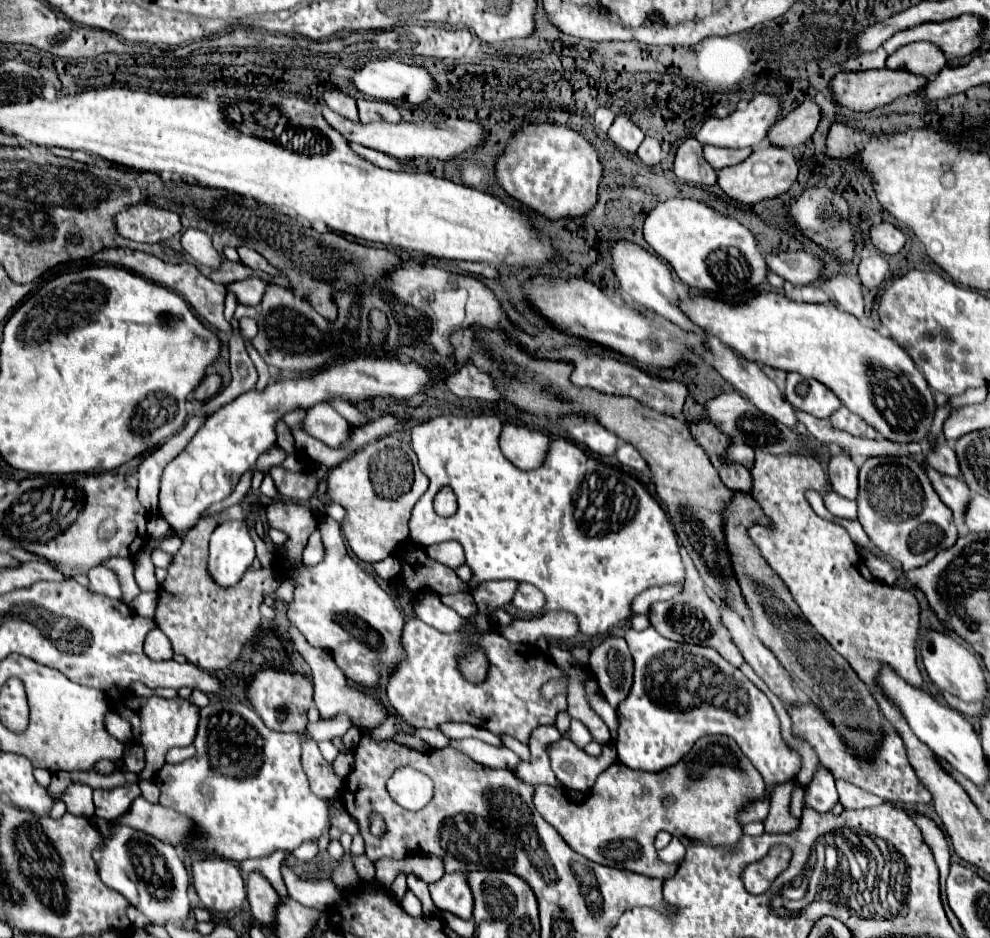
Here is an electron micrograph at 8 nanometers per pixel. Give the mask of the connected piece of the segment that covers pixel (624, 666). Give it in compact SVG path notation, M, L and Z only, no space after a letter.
M606 638L592 650L590 668L596 674L604 696L616 708L632 688L634 662L624 638Z

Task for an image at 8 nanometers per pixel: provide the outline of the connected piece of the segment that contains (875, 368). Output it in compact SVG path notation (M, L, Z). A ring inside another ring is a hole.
M776 292L758 294L756 298L738 306L714 302L710 298L696 298L692 302L682 302L680 306L692 322L696 322L708 334L718 336L726 346L738 350L744 358L754 362L760 360L762 364L780 368L784 372L798 372L804 378L814 378L826 384L850 412L864 418L876 432L892 442L918 442L926 436L928 426L932 424L936 414L934 392L906 350L902 350L892 338L884 338L874 328L864 326L856 316L842 312L836 306L794 302Z

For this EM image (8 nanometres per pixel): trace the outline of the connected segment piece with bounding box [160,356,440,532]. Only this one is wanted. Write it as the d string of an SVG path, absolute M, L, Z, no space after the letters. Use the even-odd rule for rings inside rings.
M354 356L346 362L338 362L328 366L326 370L314 374L312 378L298 378L298 380L280 380L270 384L264 392L256 392L250 390L246 394L240 394L236 400L232 400L230 404L222 406L220 410L216 410L206 424L194 434L194 438L188 442L188 446L172 460L166 464L162 478L160 478L160 514L164 516L164 520L172 526L172 530L176 532L190 532L194 528L194 524L202 518L202 514L216 502L226 500L240 476L256 466L256 460L262 452L266 452L274 442L276 442L276 432L274 432L274 424L278 418L282 418L286 412L294 410L296 406L302 406L304 410L328 400L332 396L340 396L342 400L364 400L364 398L376 398L376 396L394 396L394 398L410 398L414 394L418 394L420 390L426 390L428 386L434 384L434 378L438 380L440 376L434 376L434 372L424 370L422 366L414 364L414 362L400 362L396 358L374 358L374 356Z

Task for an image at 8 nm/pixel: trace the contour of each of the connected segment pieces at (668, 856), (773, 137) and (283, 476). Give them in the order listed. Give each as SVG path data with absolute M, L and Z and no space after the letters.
M672 838L672 842L662 850L658 851L658 857L664 862L672 862L672 864L680 864L686 856L686 848L682 846L682 842L678 838Z
M804 100L796 110L786 114L770 128L768 140L774 146L792 150L804 144L806 140L810 140L810 136L816 132L820 124L820 118L822 118L822 112L816 100Z
M272 466L270 476L278 484L280 496L286 500L302 502L302 500L306 500L304 496L308 496L308 492L318 490L316 478L312 478L312 474L308 474L308 472L290 472L282 466Z

